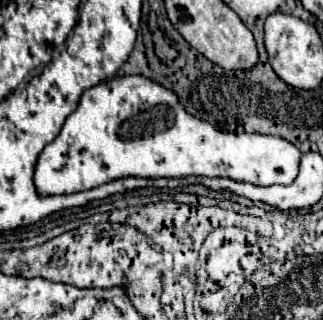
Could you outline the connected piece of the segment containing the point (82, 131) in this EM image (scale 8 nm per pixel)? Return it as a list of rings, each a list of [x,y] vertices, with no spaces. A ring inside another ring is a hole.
[[[124,75],[104,81],[82,93],[76,111],[66,119],[60,135],[50,141],[38,155],[34,167],[34,187],[40,197],[48,195],[68,195],[86,189],[94,189],[124,177],[144,177],[144,179],[180,179],[180,177],[228,177],[240,183],[252,183],[260,187],[268,185],[290,185],[298,175],[300,151],[272,135],[242,133],[228,135],[206,121],[200,121],[184,109],[180,109],[178,97],[164,89],[162,85],[148,81],[142,75]]]

